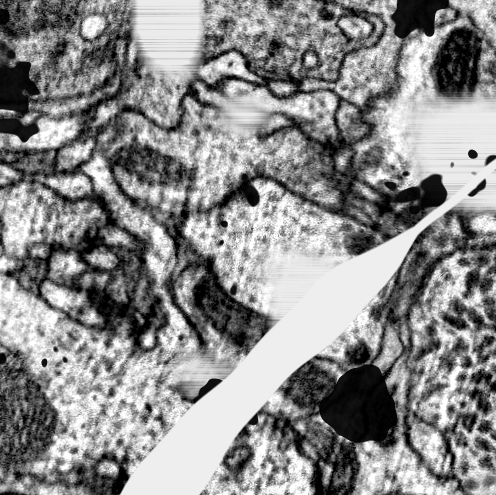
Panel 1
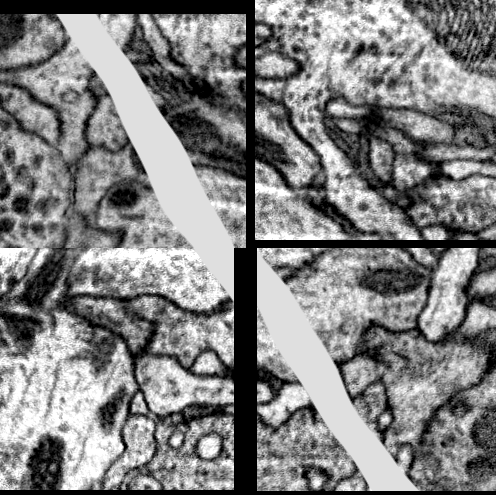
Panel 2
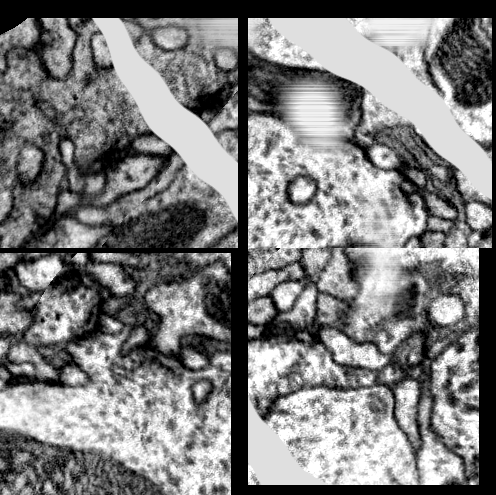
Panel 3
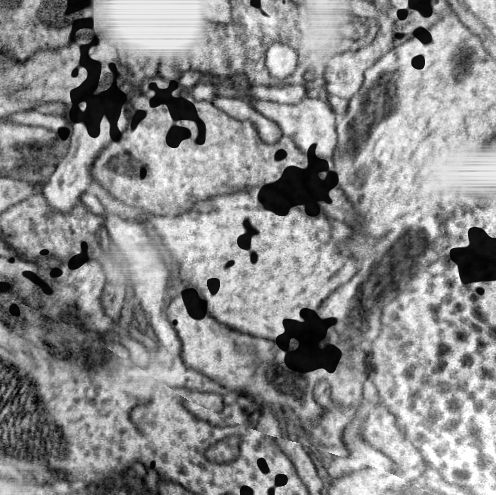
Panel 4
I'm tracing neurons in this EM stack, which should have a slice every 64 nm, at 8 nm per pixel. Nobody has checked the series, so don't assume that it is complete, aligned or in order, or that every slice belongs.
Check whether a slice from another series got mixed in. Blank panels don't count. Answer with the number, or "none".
none

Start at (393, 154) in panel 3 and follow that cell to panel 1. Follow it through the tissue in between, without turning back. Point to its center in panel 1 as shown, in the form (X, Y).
(310, 451)

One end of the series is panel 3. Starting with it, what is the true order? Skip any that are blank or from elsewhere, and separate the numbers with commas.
3, 1, 2, 4

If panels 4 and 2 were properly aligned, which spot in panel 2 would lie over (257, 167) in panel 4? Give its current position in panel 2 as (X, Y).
(217, 328)

